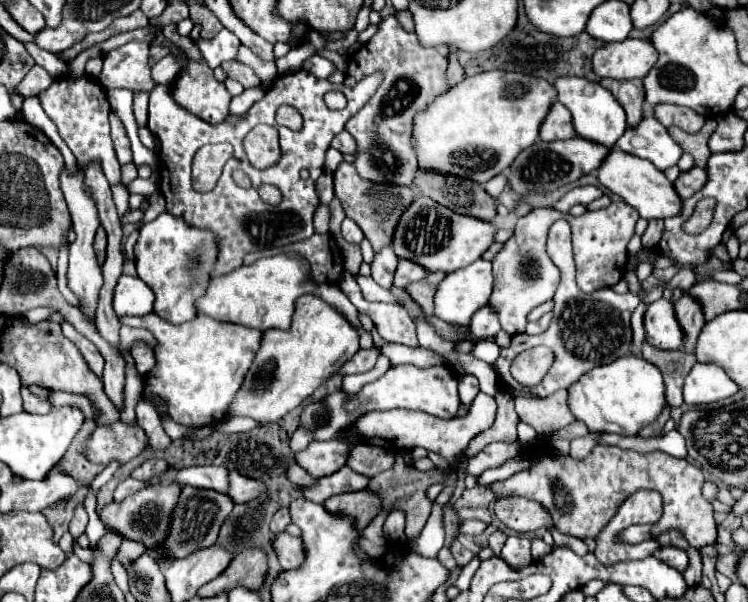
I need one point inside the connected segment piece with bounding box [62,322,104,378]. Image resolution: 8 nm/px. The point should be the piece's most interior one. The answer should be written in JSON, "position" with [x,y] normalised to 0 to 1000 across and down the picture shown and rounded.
{"position":[122,590]}

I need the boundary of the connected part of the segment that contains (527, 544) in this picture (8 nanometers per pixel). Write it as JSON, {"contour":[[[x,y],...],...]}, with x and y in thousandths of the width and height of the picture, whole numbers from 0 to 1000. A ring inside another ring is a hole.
{"contour":[[[682,890],[671,910],[671,930],[684,944],[698,944],[711,935],[710,899],[695,890]]]}

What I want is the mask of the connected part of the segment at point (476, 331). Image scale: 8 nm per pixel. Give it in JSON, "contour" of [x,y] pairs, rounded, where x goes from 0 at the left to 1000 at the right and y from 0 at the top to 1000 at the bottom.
{"contour":[[[658,508],[642,512],[631,528],[628,551],[634,555],[636,565],[663,558],[668,551],[668,535],[666,535],[666,525],[663,525],[663,515]]]}

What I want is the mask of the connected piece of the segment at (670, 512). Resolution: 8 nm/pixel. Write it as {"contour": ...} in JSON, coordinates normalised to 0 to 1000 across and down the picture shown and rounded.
{"contour":[[[797,741],[781,764],[767,764],[762,757],[733,757],[722,767],[714,767],[706,781],[684,787],[679,797],[663,801],[658,814],[664,829],[695,824],[725,834],[725,841],[735,847],[741,874],[749,884],[773,894],[797,894],[821,860],[826,841],[850,814],[877,814],[885,824],[888,850],[877,870],[861,874],[861,880],[866,880],[861,890],[877,894],[885,884],[904,877],[914,884],[917,897],[928,910],[939,910],[957,900],[955,850],[949,834],[941,831],[936,817],[939,804],[939,781],[928,777],[917,764],[906,764],[885,751],[850,754],[826,741]]]}

